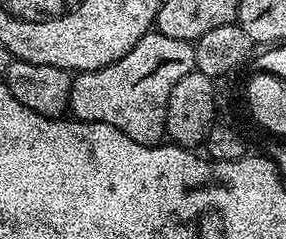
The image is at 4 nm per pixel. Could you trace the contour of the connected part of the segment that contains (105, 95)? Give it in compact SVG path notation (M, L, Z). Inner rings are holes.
M154 29L135 45L119 61L107 65L103 69L82 71L74 78L71 89L69 111L72 118L82 123L102 123L119 129L119 133L127 133L131 141L139 141L148 147L160 144L166 138L165 118L167 117L168 98L179 81L195 70L195 49L188 39L176 39L162 35Z

